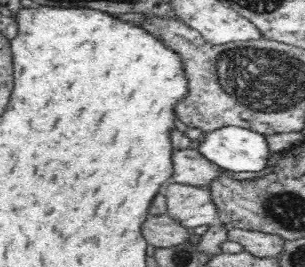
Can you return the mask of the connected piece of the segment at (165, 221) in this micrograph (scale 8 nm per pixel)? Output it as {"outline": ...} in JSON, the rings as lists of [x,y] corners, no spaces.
{"outline":[[[167,214],[148,215],[141,228],[142,236],[155,248],[172,248],[189,242],[189,232]]]}

